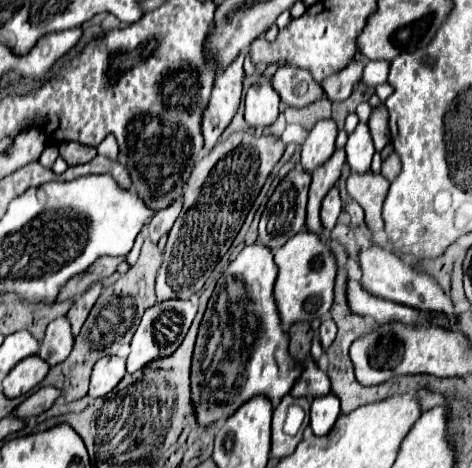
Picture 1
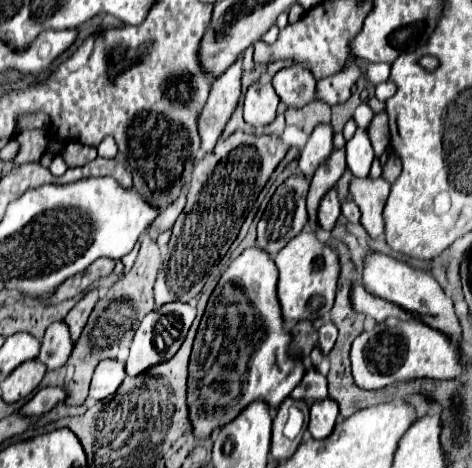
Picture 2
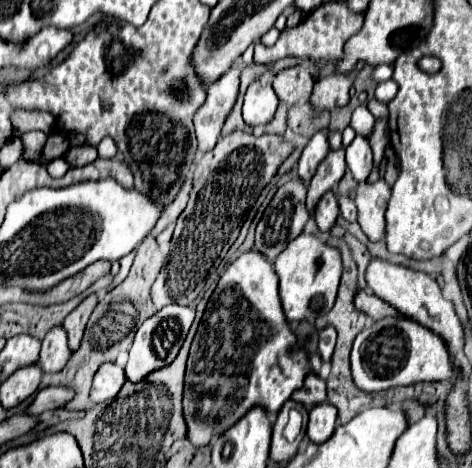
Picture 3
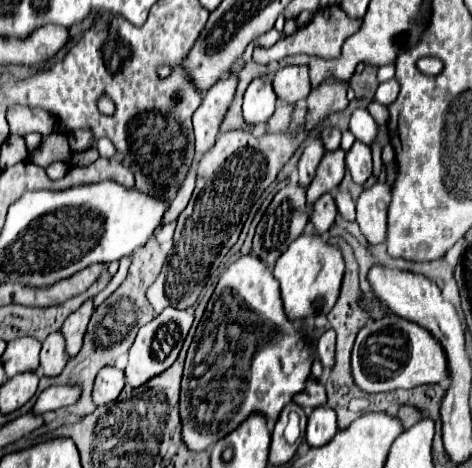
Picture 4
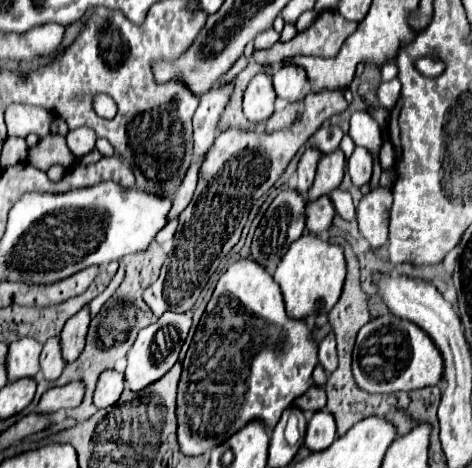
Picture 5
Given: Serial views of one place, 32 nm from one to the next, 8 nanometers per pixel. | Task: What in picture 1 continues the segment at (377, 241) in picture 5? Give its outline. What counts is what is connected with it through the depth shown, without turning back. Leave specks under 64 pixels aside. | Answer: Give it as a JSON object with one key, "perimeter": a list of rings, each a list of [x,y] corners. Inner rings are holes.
{"perimeter":[[[350,172],[346,186],[348,186],[350,198],[354,198],[362,206],[366,226],[370,228],[370,232],[382,230],[384,228],[382,204],[388,194],[390,182],[386,178],[382,178],[382,174],[376,176],[372,172],[366,172],[366,174]]]}

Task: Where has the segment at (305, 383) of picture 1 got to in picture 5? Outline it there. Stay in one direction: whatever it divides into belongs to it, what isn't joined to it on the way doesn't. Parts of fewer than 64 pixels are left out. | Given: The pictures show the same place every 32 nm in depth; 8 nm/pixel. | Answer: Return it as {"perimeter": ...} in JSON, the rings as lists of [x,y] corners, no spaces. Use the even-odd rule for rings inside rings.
{"perimeter":[[[312,386],[304,396],[300,396],[296,402],[294,402],[296,408],[300,408],[302,412],[318,412],[326,406],[326,392],[324,388],[316,388]]]}

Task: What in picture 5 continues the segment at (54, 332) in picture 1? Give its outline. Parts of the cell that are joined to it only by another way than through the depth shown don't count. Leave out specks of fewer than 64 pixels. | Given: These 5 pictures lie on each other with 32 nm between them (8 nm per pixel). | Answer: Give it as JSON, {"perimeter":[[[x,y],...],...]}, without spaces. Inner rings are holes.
{"perimeter":[[[50,338],[48,344],[44,344],[42,356],[40,356],[42,376],[46,380],[54,382],[62,374],[64,366],[66,366],[66,362],[62,360],[62,354],[60,354],[60,340],[58,338]]]}

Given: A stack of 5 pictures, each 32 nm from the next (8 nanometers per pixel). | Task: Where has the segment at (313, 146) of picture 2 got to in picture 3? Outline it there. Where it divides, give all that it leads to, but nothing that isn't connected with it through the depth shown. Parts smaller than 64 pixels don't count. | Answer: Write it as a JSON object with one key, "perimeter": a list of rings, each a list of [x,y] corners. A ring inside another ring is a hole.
{"perimeter":[[[326,128],[320,130],[320,132],[316,132],[316,134],[310,138],[310,142],[306,144],[306,148],[304,148],[302,156],[300,156],[300,162],[298,162],[298,176],[300,176],[300,180],[306,182],[306,184],[312,180],[312,176],[314,176],[318,164],[320,164],[320,162],[326,158],[326,154],[330,152],[326,134],[328,134]]]}

